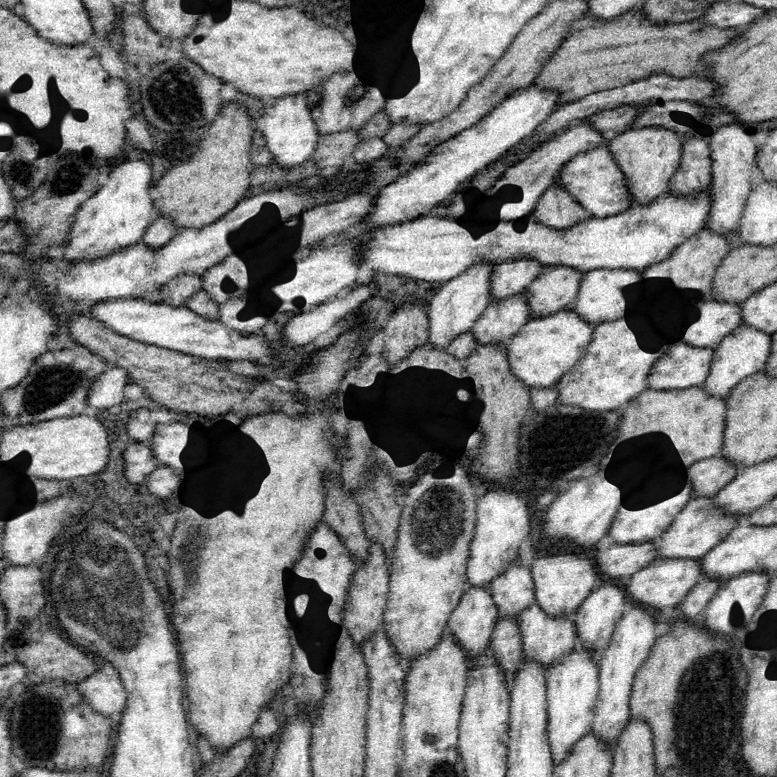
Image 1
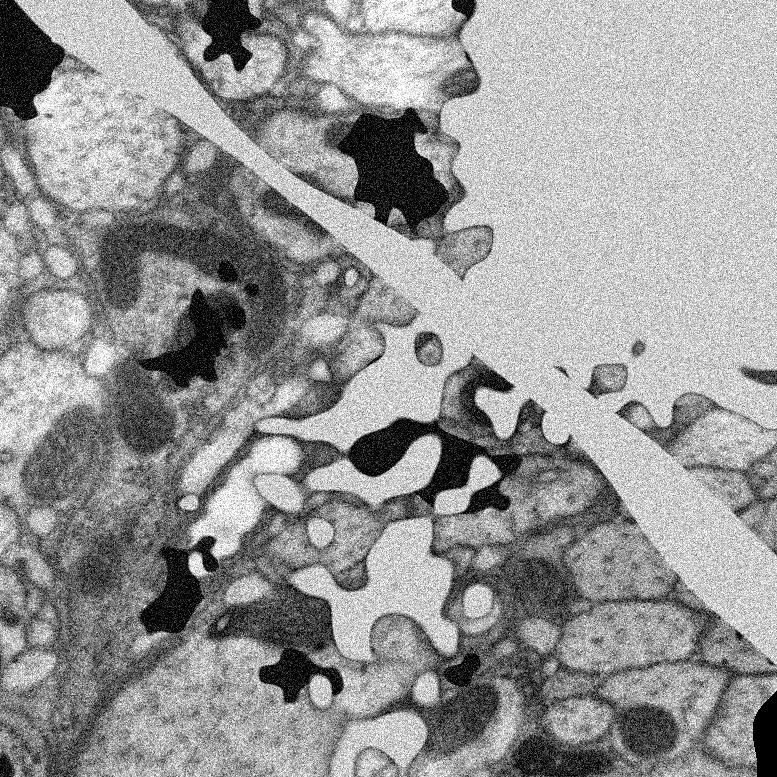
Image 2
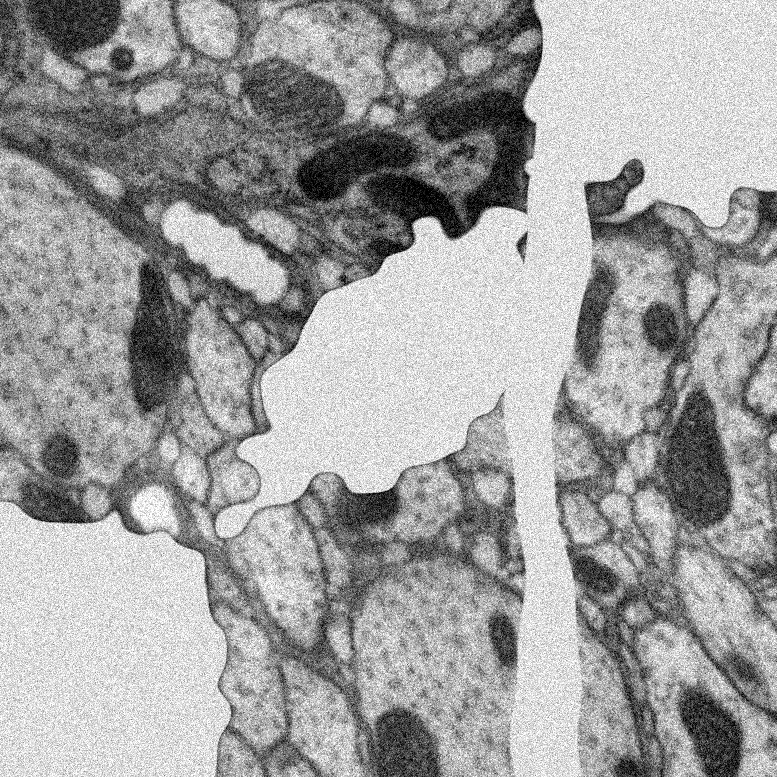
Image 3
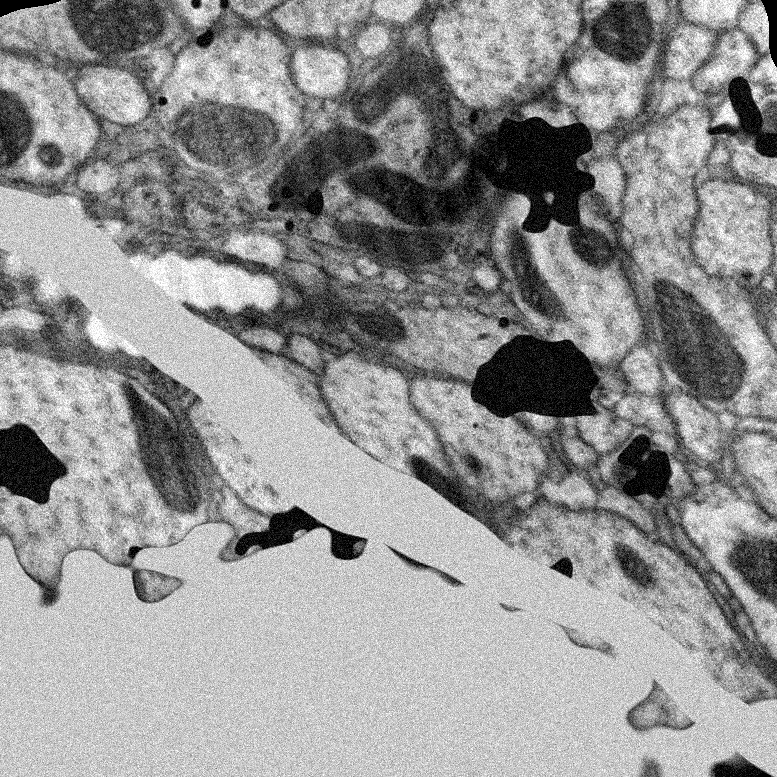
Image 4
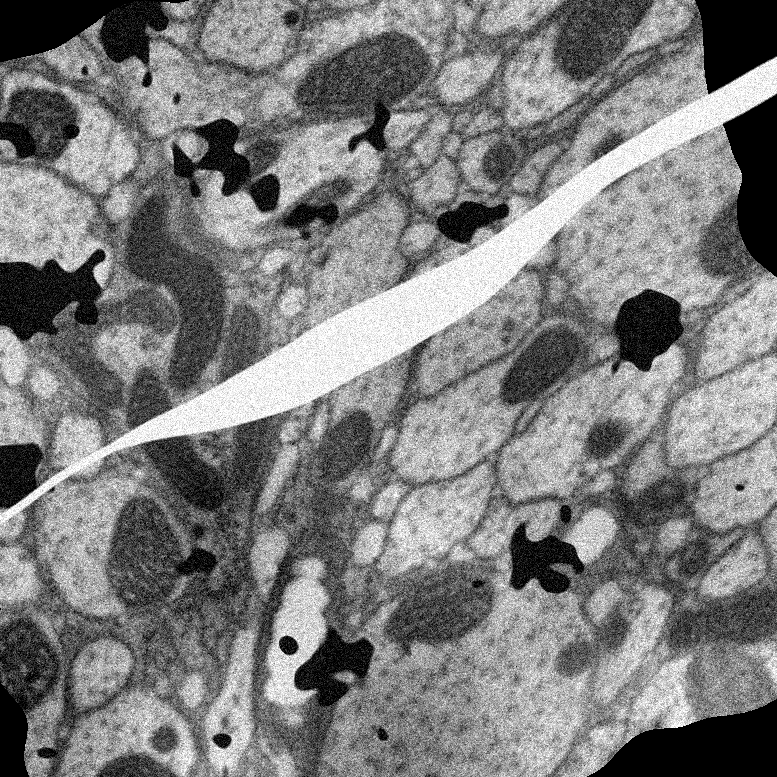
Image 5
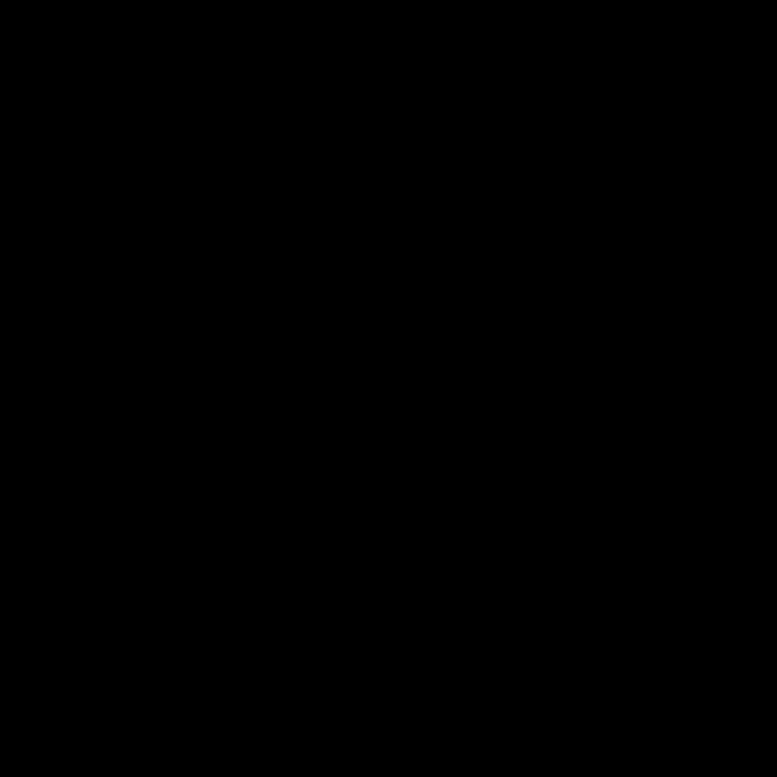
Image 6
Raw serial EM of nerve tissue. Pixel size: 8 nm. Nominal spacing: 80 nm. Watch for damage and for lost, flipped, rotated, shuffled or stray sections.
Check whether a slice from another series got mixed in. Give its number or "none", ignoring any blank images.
1

